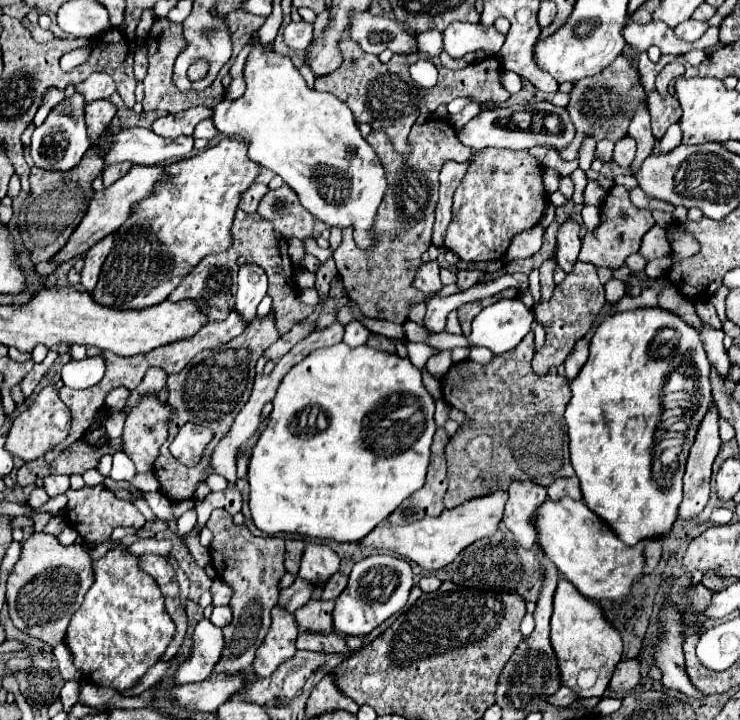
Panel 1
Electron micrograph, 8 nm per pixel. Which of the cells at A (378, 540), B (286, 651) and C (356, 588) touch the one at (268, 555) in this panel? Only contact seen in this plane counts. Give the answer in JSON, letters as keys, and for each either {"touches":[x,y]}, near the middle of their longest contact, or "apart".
{"A":"apart","B":{"touches":[264,637]},"C":"apart"}

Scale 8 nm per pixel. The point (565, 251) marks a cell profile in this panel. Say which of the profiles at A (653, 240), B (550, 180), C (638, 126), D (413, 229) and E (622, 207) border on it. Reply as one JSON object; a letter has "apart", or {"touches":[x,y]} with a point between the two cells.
{"A":"apart","B":"apart","C":"apart","D":"apart","E":{"touches":[579,250]}}

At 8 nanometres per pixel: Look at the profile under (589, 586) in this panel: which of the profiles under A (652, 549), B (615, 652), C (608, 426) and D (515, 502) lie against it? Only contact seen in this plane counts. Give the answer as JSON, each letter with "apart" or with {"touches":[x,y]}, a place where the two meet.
{"A":{"touches":[644,556]},"B":{"touches":[579,591]},"C":{"touches":[611,526]},"D":{"touches":[534,520]}}

